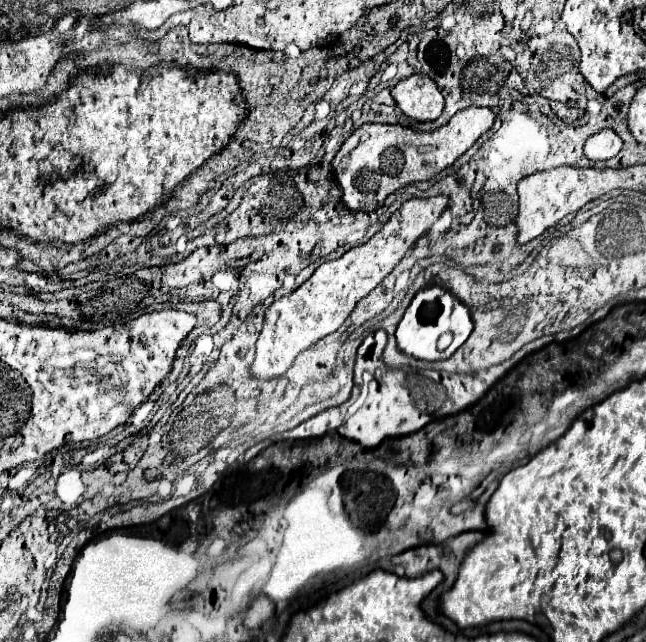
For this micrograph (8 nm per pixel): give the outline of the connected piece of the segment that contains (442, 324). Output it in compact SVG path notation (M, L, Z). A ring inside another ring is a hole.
M429 286L421 292L417 292L415 298L411 300L405 316L401 318L401 322L397 326L395 338L397 338L397 348L403 354L413 356L417 360L425 360L425 362L435 362L435 360L449 358L467 340L471 330L473 330L473 322L471 322L467 306L461 304L455 296L451 296L445 288ZM447 332L453 334L453 342L449 344L447 350L439 350L437 342Z

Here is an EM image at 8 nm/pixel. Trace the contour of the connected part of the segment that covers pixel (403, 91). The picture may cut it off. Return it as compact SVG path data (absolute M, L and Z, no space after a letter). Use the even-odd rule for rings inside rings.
M413 74L391 90L399 110L417 122L433 122L443 112L445 100L437 84L425 74Z

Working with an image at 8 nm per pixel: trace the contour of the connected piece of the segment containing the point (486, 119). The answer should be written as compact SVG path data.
M465 108L457 112L445 126L433 130L433 132L415 132L411 128L405 128L401 124L363 124L357 128L341 146L341 150L333 158L333 176L337 186L341 188L343 196L341 202L351 210L351 212L373 212L383 206L385 198L393 194L395 190L413 184L413 182L423 182L431 180L437 176L441 170L451 166L459 156L463 156L479 136L483 136L487 130L491 130L495 120L495 114L489 108Z

